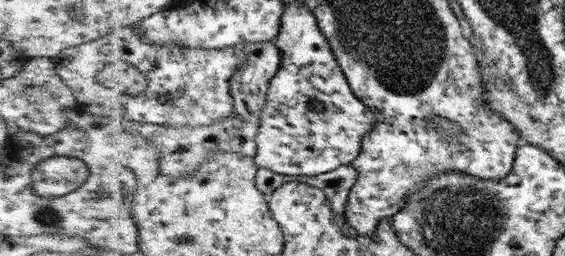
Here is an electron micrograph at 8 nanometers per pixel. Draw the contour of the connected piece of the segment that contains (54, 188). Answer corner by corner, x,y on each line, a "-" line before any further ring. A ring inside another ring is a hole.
50,157
33,170
33,189
39,196
53,198
76,190
86,178
86,164
74,157

